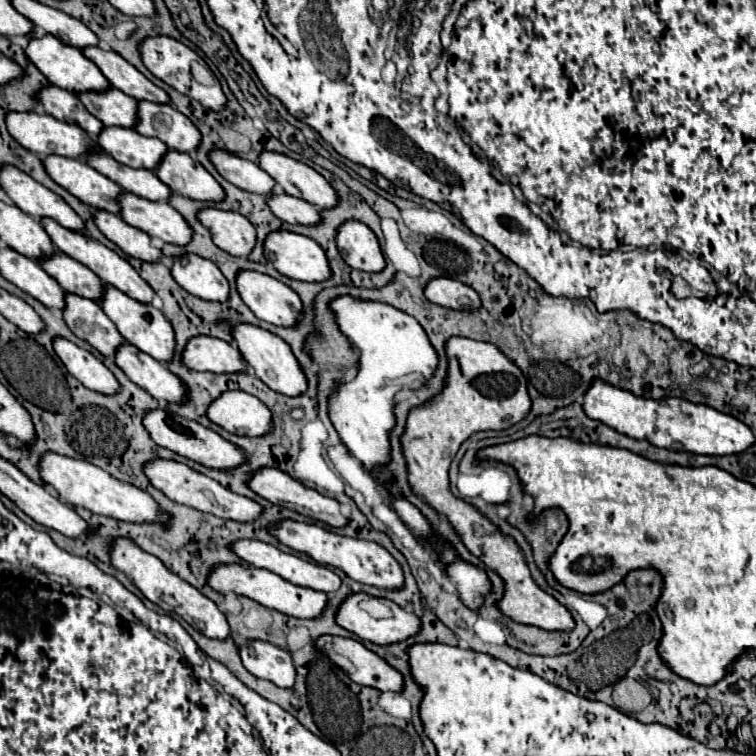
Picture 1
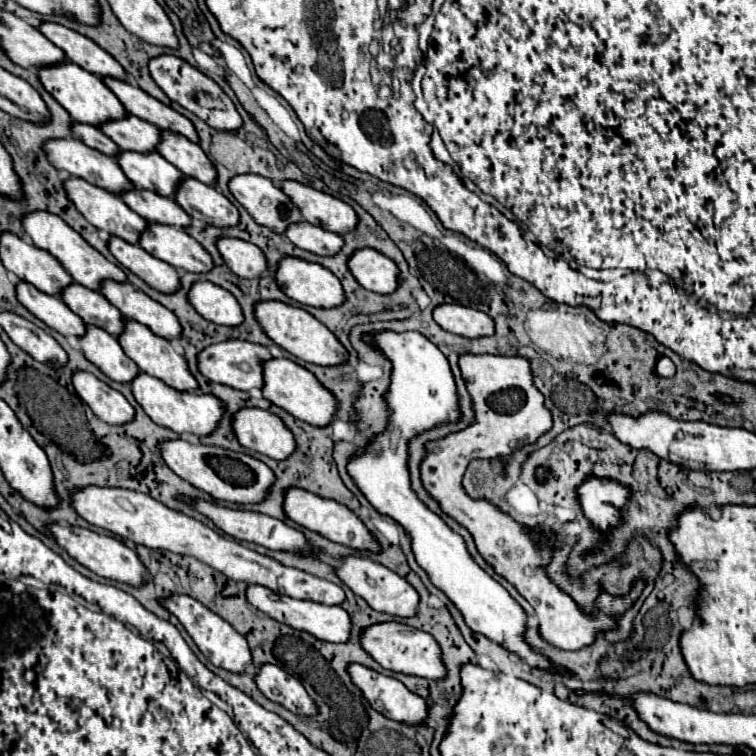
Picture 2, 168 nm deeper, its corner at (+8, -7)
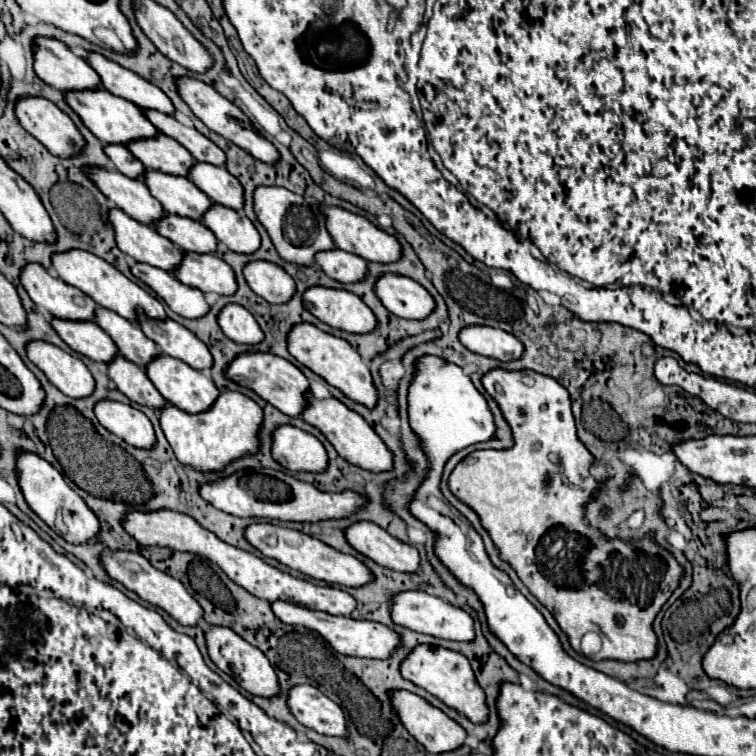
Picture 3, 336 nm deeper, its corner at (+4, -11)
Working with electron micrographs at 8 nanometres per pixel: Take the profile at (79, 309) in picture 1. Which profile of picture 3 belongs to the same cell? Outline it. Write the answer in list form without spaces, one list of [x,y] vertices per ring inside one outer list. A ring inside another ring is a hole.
[[[117,354],[109,364],[107,364],[107,376],[115,382],[115,386],[133,402],[145,404],[149,408],[163,408],[167,400],[157,392],[157,388],[151,384],[147,378],[145,370],[139,368],[137,364],[129,362],[121,354]]]

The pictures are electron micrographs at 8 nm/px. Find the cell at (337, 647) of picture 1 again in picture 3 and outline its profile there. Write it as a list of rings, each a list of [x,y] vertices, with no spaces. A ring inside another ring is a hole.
[[[391,690],[389,700],[393,706],[393,712],[399,716],[401,724],[407,728],[407,732],[419,744],[423,744],[429,752],[433,752],[433,754],[435,752],[447,752],[447,750],[453,750],[453,748],[463,744],[463,740],[467,736],[465,730],[455,720],[451,720],[447,714],[443,714],[439,708],[429,704],[425,698],[413,694],[413,692],[407,692],[407,690]]]

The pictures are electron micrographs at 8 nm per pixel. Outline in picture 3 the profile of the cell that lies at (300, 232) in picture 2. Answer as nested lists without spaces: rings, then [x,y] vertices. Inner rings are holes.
[[[341,248],[317,252],[315,262],[323,268],[323,272],[329,278],[339,280],[343,284],[363,280],[365,272],[367,272],[367,262],[361,256],[357,256],[353,252],[343,252]]]

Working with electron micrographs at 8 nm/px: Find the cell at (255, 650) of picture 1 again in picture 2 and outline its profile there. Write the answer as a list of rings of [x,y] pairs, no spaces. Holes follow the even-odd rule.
[[[263,664],[255,678],[257,688],[271,700],[299,716],[315,716],[317,704],[307,694],[305,686],[275,664]]]

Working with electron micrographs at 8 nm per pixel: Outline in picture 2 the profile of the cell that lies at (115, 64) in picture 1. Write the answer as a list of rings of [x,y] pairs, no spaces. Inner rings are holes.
[[[103,78],[103,80],[113,90],[113,94],[121,100],[121,104],[127,108],[129,114],[133,114],[141,120],[147,120],[147,122],[159,126],[161,130],[181,134],[181,136],[189,138],[191,142],[199,144],[199,136],[195,132],[195,126],[183,114],[161,104],[153,96],[147,96],[141,88],[135,88],[129,82],[121,82],[115,78]]]

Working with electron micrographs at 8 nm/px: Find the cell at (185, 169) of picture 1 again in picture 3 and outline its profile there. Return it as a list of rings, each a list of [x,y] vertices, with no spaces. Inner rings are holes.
[[[213,202],[203,214],[203,224],[217,236],[219,242],[223,242],[233,252],[251,254],[261,244],[259,232],[251,224],[251,220],[247,216],[241,218],[237,210],[223,204]]]

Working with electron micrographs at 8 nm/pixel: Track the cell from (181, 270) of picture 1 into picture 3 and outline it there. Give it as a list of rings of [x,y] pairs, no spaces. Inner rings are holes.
[[[227,304],[217,314],[217,322],[223,334],[241,344],[259,344],[263,340],[263,332],[255,322],[253,314],[239,304]]]

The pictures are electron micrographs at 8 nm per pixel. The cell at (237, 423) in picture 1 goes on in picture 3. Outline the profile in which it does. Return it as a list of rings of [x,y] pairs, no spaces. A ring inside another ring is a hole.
[[[281,424],[271,434],[271,456],[293,472],[323,472],[327,466],[327,452],[323,444],[289,424]]]

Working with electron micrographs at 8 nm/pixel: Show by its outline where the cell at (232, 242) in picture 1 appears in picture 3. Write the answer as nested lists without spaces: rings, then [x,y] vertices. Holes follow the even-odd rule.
[[[255,260],[245,264],[243,276],[249,288],[271,304],[281,304],[283,300],[289,300],[295,292],[293,278],[281,266],[267,260]]]

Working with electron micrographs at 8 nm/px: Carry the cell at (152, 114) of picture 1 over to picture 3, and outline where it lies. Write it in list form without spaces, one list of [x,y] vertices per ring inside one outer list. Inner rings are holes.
[[[195,162],[189,168],[189,180],[213,202],[229,206],[233,210],[243,208],[243,188],[239,180],[235,180],[235,176],[231,176],[223,166]]]

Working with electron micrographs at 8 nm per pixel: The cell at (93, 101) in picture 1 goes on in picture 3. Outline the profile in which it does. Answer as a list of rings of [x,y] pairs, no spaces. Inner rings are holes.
[[[157,132],[157,136],[147,140],[131,140],[131,144],[125,144],[125,148],[139,158],[147,170],[187,176],[191,164],[195,164],[187,148],[163,132]]]

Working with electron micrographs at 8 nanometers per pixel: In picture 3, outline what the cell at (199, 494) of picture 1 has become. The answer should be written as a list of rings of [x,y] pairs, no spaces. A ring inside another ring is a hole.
[[[255,522],[249,524],[245,528],[245,538],[251,546],[255,546],[263,556],[267,558],[275,558],[281,564],[303,572],[305,576],[311,576],[315,580],[323,580],[327,584],[341,584],[341,586],[363,586],[367,582],[371,582],[371,572],[367,570],[365,564],[361,564],[355,556],[343,554],[335,548],[331,548],[329,544],[307,536],[299,530],[291,530],[291,528],[283,528],[283,526],[275,526],[269,522]]]

